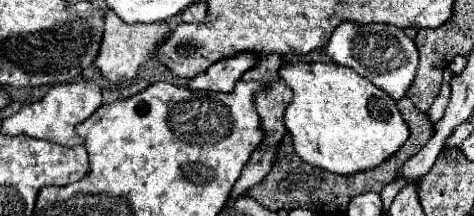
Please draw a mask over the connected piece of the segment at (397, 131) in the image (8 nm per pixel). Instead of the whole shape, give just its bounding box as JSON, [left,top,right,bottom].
[280,62,408,174]

